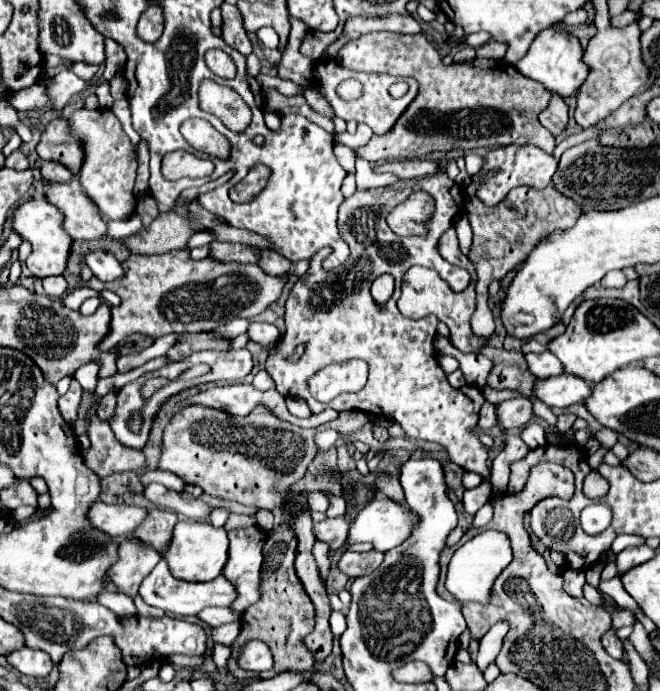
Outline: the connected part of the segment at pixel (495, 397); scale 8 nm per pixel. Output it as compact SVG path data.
M485 386L481 389L482 395L484 399L494 405L497 405L501 403L502 401L521 397L520 393L516 391L510 391L510 390L496 390L492 389L488 386Z

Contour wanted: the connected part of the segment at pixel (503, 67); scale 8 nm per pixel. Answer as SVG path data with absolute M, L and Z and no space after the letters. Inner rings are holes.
M368 33L338 53L338 63L352 71L387 73L393 76L412 75L420 83L416 101L398 119L398 125L386 137L372 137L366 147L356 149L356 157L372 163L382 159L416 159L434 151L450 149L488 149L502 145L536 145L546 153L554 153L554 137L540 125L538 113L548 107L552 93L538 81L518 73L506 61L474 59L468 63L444 65L440 53L422 35L402 33Z

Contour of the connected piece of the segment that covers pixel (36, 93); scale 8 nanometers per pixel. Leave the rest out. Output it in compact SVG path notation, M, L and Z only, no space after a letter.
M33 85L30 89L22 89L16 92L16 95L9 94L7 101L18 111L34 111L34 109L42 109L50 103L46 89L42 85Z

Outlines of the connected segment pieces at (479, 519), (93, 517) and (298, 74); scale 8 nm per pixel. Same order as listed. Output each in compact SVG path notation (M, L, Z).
M486 503L476 515L474 515L474 521L472 521L472 525L470 525L470 529L476 529L476 527L484 527L490 519L492 519L492 503Z
M98 503L90 509L90 521L94 521L96 529L112 537L122 537L134 533L146 519L146 509L132 505L106 505Z
M294 17L290 19L290 23L292 23L292 31L290 31L288 45L282 53L282 61L278 64L278 77L290 79L296 85L308 85L313 79L314 61L298 51L300 41L304 39L308 29Z

